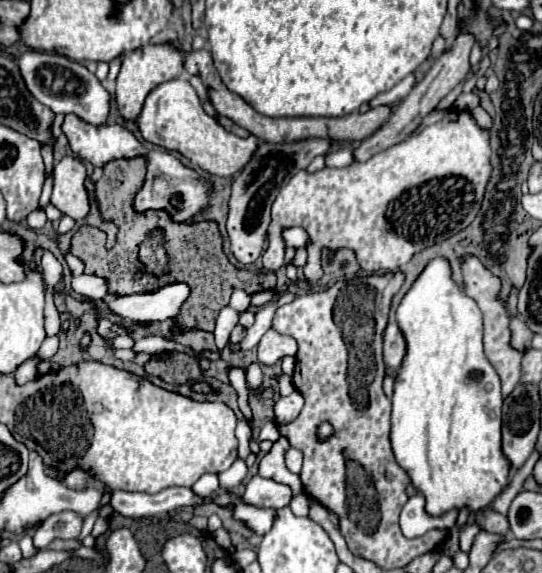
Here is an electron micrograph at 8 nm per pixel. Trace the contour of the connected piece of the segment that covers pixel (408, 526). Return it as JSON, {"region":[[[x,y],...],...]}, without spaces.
{"region":[[[414,494],[402,508],[400,512],[400,528],[402,528],[402,534],[406,538],[418,538],[434,528],[442,528],[442,530],[450,530],[456,522],[456,516],[458,516],[458,510],[452,510],[444,516],[430,516],[426,514],[424,510],[424,496],[422,494]]]}

